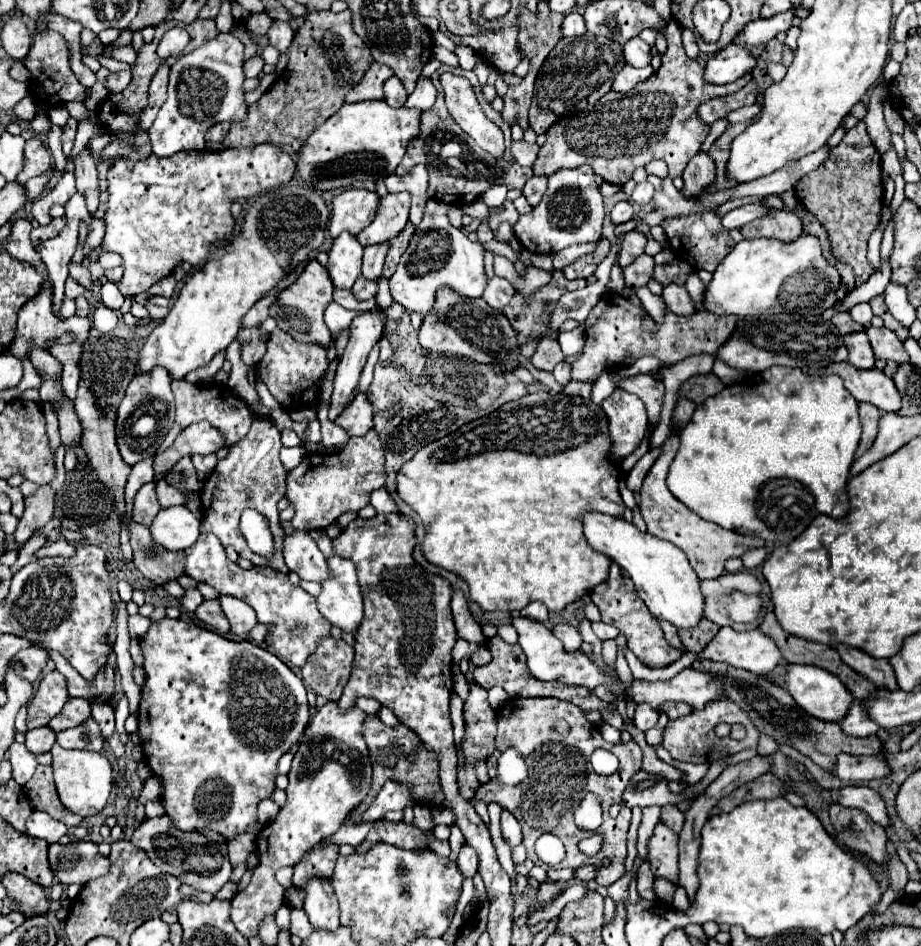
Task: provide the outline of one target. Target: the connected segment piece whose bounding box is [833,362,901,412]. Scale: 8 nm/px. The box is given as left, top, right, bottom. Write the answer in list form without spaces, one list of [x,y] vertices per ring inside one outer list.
[[[849,362],[833,364],[833,374],[839,374],[845,388],[853,394],[857,402],[869,402],[883,412],[897,412],[901,408],[901,396],[889,376],[881,370],[859,370]]]

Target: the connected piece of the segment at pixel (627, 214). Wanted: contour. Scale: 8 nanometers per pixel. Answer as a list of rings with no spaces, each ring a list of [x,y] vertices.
[[[617,202],[611,212],[609,212],[609,218],[613,224],[623,224],[623,222],[629,222],[633,218],[633,206],[631,202]]]

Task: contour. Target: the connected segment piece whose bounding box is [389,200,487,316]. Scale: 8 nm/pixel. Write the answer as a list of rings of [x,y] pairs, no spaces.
[[[427,200],[425,214],[421,224],[415,228],[415,234],[401,256],[395,274],[391,276],[391,296],[399,302],[409,314],[417,312],[421,316],[429,314],[435,306],[435,296],[441,286],[449,286],[453,292],[479,298],[487,288],[487,276],[483,266],[483,246],[479,242],[471,242],[459,228],[449,222],[449,204]]]

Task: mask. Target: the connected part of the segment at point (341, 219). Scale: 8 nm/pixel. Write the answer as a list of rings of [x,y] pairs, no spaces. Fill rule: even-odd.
[[[349,188],[337,194],[333,198],[333,208],[331,208],[329,236],[337,238],[341,232],[357,236],[365,226],[369,226],[369,220],[373,220],[377,202],[379,196],[367,190]]]

